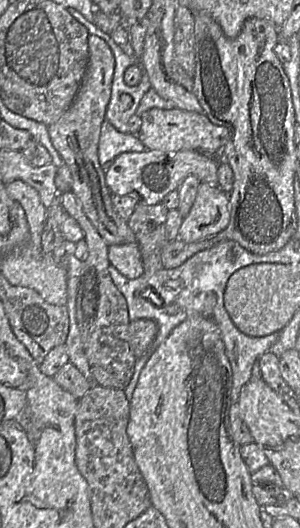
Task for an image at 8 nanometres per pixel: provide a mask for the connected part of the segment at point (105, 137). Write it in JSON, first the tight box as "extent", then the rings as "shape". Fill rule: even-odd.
{"extent":[98,119,145,166],"shape":[[[104,119],[98,142],[98,159],[101,166],[113,161],[116,156],[124,152],[142,152],[145,146],[137,135],[119,132],[113,125]]]}

